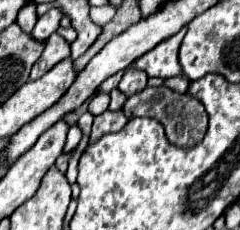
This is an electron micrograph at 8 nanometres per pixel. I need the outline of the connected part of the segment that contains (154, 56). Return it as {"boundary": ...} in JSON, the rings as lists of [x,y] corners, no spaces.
{"boundary":[[[182,28],[178,34],[170,36],[168,40],[160,42],[156,48],[152,48],[148,54],[138,58],[132,66],[138,70],[144,70],[148,78],[172,78],[182,74],[182,68],[178,64],[178,46],[186,34],[186,28]]]}

